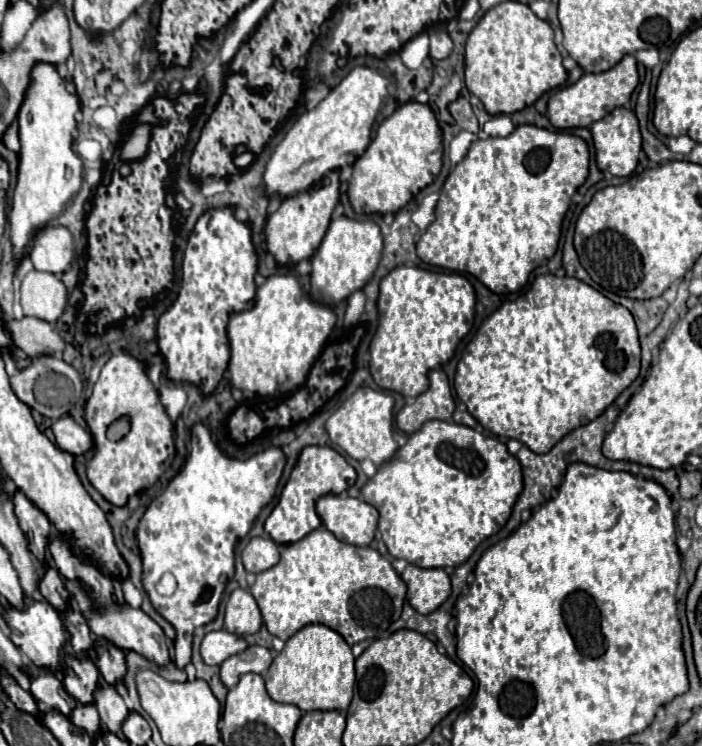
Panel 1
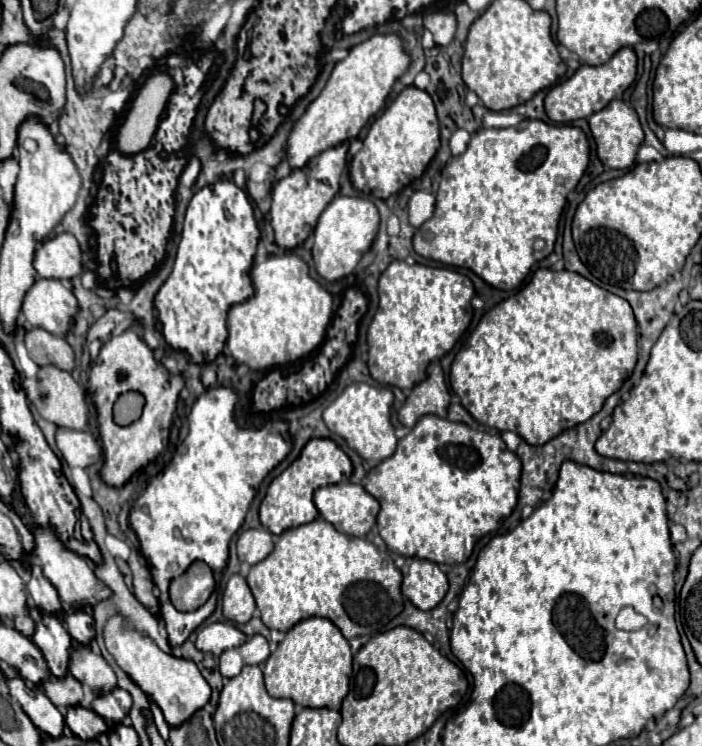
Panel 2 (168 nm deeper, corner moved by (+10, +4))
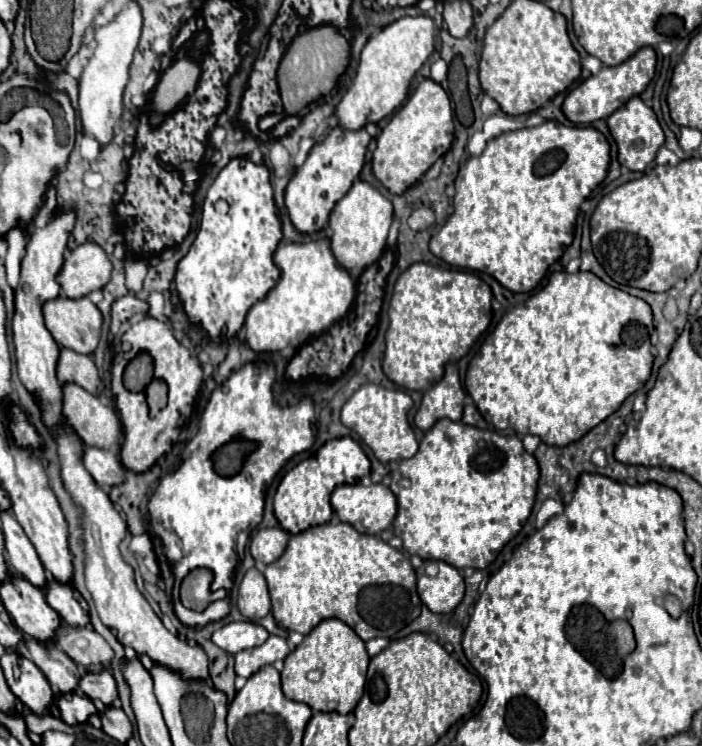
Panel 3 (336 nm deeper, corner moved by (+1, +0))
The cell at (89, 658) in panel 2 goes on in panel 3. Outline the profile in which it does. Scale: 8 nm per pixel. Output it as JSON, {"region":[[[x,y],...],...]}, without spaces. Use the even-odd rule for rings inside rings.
{"region":[[[63,623],[57,637],[57,647],[85,671],[99,671],[99,667],[105,667],[105,663],[113,659],[111,647],[91,625],[77,629]]]}

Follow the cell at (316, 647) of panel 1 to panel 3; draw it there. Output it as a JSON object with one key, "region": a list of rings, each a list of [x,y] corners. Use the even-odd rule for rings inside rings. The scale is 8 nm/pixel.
{"region":[[[341,619],[321,621],[287,657],[281,671],[283,695],[307,703],[313,711],[351,713],[363,695],[369,655],[365,643]]]}

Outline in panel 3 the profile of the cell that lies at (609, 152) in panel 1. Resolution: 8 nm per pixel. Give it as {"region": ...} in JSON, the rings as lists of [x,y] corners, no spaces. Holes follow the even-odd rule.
{"region":[[[639,97],[629,99],[619,111],[615,111],[607,119],[607,127],[611,131],[611,137],[617,143],[617,159],[621,165],[625,165],[631,171],[645,171],[645,167],[655,159],[657,149],[663,145],[665,135],[657,123],[657,117],[653,109],[649,109]]]}

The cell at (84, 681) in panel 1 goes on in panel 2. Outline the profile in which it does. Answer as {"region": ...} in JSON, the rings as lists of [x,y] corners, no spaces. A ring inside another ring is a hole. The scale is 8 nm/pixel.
{"region":[[[28,607],[34,619],[34,633],[30,641],[42,651],[52,675],[66,675],[66,659],[70,659],[70,635],[64,631],[62,619],[50,613],[42,613],[38,607]]]}

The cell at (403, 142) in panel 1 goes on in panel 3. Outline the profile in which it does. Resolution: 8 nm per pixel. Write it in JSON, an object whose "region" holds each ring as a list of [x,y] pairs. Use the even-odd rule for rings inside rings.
{"region":[[[431,79],[419,83],[407,103],[391,117],[381,135],[377,137],[377,149],[373,151],[371,169],[377,181],[391,193],[401,195],[415,185],[425,171],[451,149],[453,143],[453,109],[449,113],[449,97],[441,85]]]}

